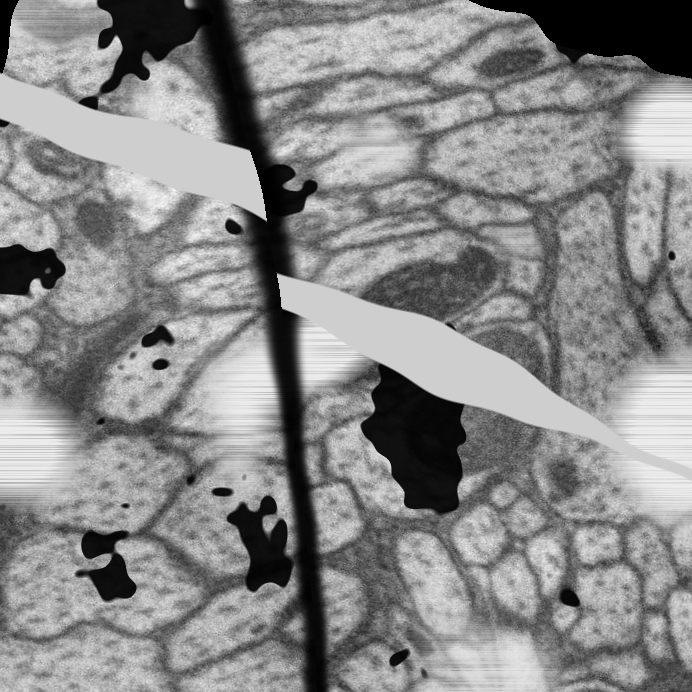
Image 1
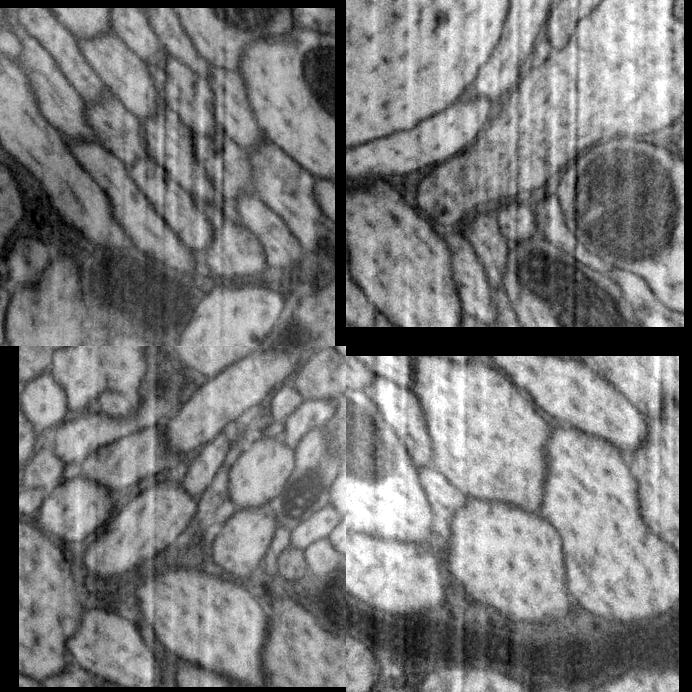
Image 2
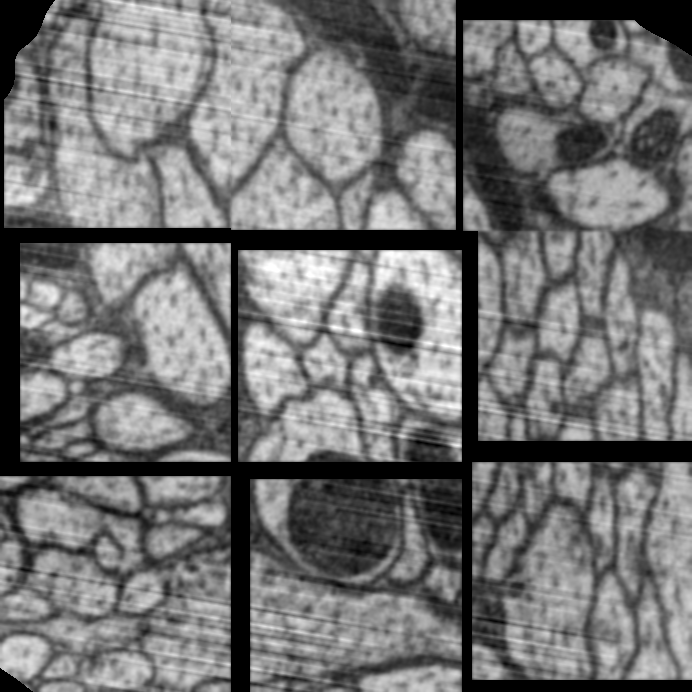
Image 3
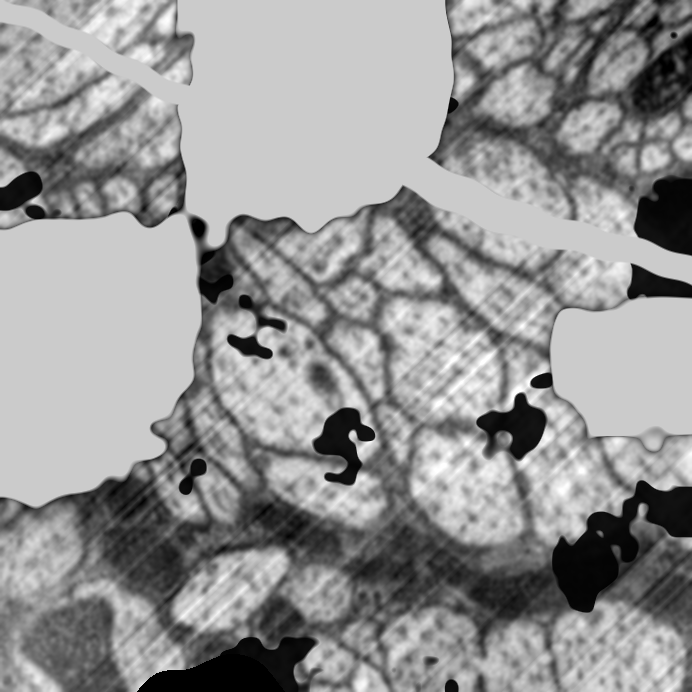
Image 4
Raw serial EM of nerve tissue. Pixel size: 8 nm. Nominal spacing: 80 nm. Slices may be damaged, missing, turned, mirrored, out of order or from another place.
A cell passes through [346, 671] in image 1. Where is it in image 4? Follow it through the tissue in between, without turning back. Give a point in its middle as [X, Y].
[592, 121]

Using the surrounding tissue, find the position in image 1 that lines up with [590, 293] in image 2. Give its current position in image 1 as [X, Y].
[437, 305]

